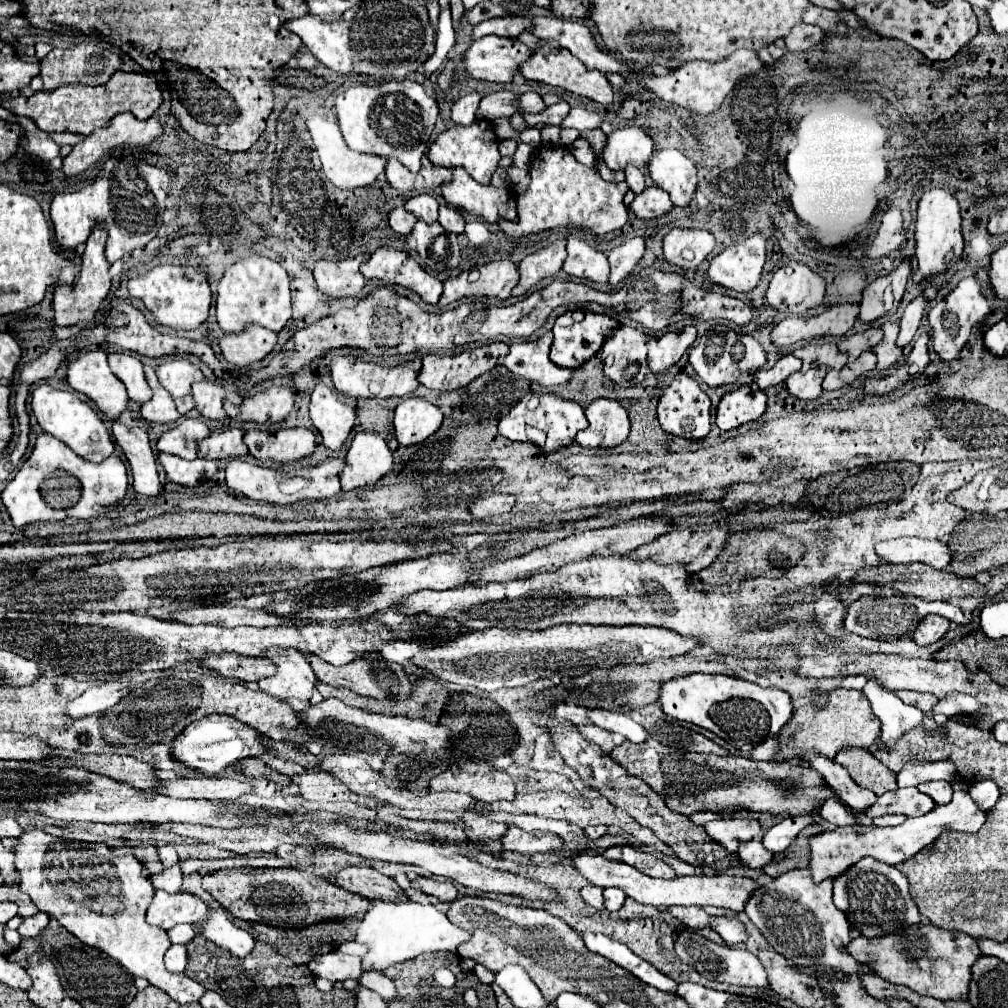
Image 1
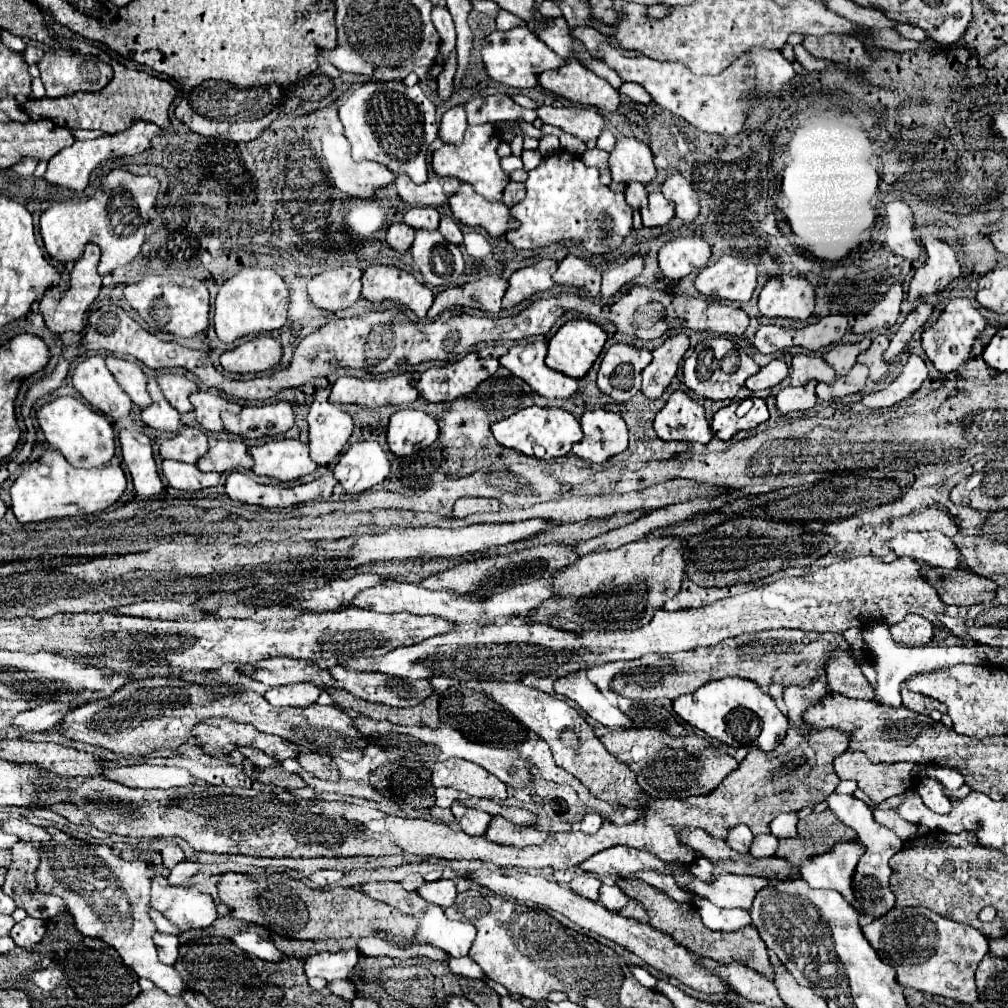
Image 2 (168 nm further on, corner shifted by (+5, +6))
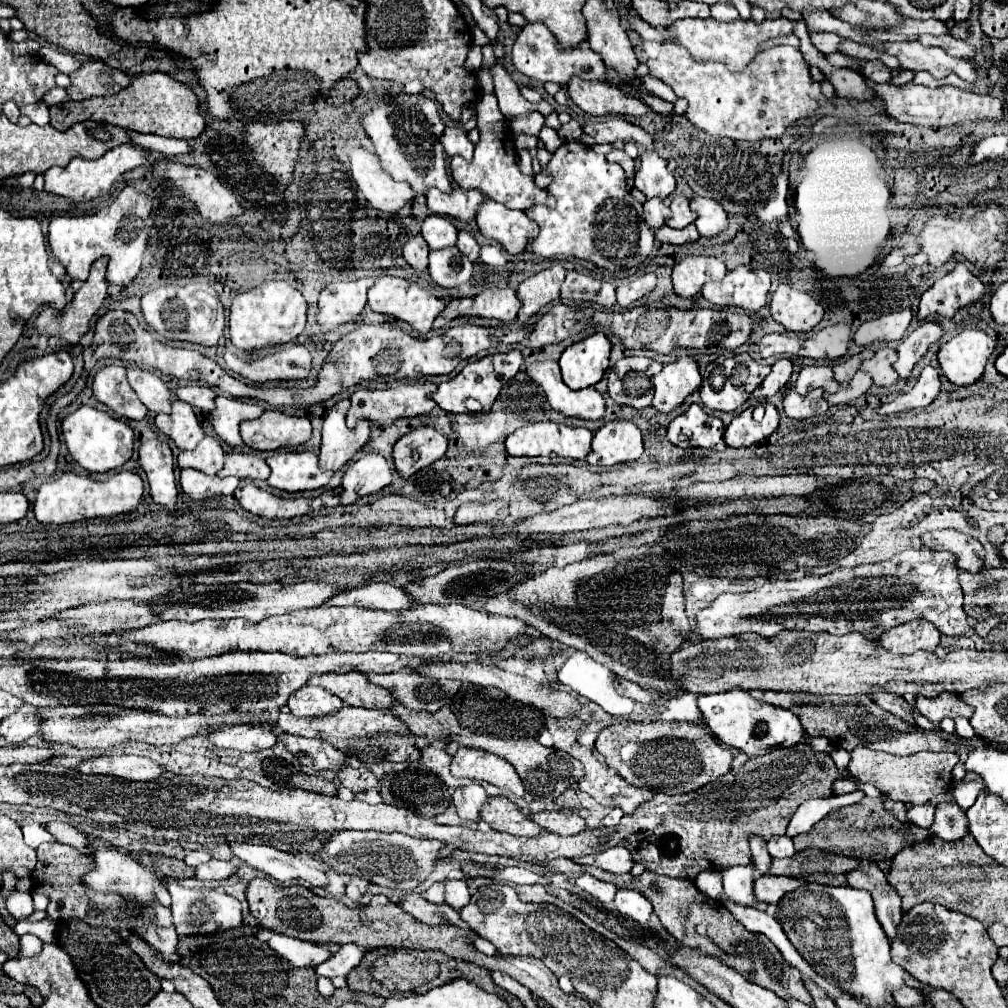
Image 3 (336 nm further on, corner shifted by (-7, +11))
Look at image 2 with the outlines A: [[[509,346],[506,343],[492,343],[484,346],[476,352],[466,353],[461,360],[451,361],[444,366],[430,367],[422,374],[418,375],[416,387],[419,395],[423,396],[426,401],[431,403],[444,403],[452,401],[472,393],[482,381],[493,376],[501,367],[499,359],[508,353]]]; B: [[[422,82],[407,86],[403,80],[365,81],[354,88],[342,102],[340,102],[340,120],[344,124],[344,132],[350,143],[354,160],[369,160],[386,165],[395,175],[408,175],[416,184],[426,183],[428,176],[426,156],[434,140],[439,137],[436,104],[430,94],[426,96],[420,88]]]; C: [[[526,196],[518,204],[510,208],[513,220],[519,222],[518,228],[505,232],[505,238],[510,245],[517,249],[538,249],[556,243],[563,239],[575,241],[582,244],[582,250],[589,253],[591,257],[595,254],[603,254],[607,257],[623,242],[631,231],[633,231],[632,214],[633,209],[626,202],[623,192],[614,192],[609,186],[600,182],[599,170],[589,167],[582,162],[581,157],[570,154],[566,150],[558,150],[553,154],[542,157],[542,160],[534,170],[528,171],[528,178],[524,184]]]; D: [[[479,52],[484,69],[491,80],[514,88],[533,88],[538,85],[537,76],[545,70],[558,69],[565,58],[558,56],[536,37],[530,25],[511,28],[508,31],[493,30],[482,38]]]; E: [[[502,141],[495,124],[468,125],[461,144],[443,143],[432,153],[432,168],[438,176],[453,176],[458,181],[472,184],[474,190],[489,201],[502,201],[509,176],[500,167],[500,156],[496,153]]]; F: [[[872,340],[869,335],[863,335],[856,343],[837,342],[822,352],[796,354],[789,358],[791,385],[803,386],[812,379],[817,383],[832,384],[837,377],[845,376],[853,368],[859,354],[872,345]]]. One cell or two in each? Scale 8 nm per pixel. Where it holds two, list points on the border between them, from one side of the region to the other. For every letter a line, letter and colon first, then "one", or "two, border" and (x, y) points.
A: one
B: one
C: one
D: one
E: one
F: two, border (822, 352), (822, 356), (835, 369), (837, 376)

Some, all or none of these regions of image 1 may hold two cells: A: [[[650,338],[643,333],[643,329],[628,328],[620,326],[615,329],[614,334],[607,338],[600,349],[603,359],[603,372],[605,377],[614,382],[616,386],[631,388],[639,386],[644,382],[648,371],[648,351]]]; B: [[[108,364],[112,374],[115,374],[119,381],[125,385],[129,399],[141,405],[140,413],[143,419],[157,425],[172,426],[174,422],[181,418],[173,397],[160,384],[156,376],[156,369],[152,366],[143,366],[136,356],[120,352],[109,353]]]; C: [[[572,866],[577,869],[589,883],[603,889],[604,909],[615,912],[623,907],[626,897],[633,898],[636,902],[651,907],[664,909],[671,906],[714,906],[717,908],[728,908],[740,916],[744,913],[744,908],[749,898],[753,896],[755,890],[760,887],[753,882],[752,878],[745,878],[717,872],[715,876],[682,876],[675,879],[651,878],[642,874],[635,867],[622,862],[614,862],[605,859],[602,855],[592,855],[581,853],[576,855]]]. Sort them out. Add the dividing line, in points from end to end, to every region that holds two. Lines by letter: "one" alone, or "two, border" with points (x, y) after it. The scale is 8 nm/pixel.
A: one
B: two, border (144, 366), (143, 375), (152, 396), (141, 405)
C: two, border (603, 889), (610, 886), (618, 887), (626, 896)

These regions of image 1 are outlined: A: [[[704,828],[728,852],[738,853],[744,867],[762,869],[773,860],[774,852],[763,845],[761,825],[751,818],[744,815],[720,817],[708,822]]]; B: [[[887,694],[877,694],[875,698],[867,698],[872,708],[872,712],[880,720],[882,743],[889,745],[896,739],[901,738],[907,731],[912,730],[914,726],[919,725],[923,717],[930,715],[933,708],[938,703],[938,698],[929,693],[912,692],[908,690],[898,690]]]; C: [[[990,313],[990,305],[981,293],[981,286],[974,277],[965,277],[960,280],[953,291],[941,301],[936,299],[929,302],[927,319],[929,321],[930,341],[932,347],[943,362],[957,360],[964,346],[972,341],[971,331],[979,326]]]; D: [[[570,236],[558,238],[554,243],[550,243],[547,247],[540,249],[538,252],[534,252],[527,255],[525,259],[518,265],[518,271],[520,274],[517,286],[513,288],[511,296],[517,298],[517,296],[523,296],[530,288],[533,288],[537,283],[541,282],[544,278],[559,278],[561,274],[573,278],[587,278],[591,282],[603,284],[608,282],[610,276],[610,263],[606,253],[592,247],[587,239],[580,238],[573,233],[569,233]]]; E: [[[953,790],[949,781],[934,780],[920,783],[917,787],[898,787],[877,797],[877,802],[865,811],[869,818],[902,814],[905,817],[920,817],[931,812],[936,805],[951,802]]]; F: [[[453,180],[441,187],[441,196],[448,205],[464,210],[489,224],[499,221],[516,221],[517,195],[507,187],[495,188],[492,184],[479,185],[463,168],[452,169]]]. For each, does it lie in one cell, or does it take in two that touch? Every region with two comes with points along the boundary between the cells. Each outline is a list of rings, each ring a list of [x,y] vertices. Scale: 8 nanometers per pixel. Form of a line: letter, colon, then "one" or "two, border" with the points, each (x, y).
A: two, border (760, 838), (744, 841), (738, 847), (738, 852)
B: two, border (896, 691), (896, 695), (903, 702), (913, 705), (925, 715)
C: one
D: two, border (566, 238), (566, 255), (561, 266), (561, 273)
E: two, border (916, 789), (925, 793), (936, 804)
F: one

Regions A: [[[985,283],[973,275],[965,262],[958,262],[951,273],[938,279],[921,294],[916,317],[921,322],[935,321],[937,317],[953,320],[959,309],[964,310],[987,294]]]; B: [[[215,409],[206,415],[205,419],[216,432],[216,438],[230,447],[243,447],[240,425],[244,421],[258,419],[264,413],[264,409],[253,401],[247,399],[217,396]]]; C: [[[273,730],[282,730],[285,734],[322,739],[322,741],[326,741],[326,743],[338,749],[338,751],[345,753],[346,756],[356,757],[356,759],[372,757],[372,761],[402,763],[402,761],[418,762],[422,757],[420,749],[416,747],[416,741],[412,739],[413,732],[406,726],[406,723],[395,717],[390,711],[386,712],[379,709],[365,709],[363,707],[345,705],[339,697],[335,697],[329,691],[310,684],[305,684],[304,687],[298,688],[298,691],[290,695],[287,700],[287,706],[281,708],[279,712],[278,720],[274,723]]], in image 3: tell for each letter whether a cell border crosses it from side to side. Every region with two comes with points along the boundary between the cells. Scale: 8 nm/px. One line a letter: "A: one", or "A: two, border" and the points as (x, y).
A: one
B: one
C: two, border (345, 706), (333, 714), (313, 717), (296, 716), (286, 707)

